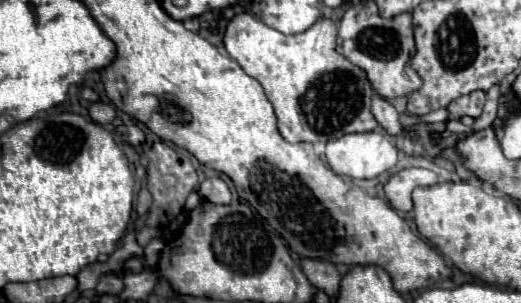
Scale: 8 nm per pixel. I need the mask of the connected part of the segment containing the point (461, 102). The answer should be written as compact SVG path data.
M472 91L464 97L458 97L456 101L452 101L446 109L448 109L448 121L450 119L460 119L464 115L478 119L482 115L486 103L486 93L484 91Z

